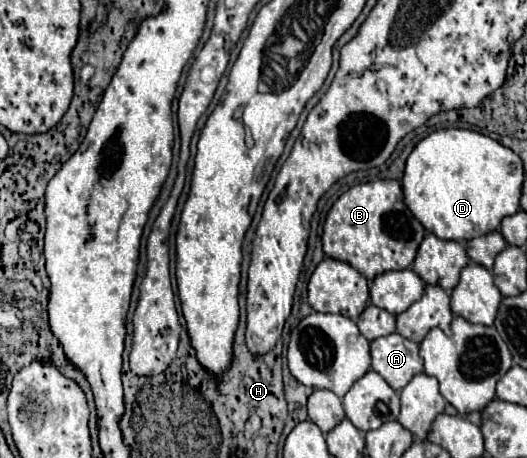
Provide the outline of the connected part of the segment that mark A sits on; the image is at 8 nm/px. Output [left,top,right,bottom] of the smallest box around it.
[371,334,423,390]

